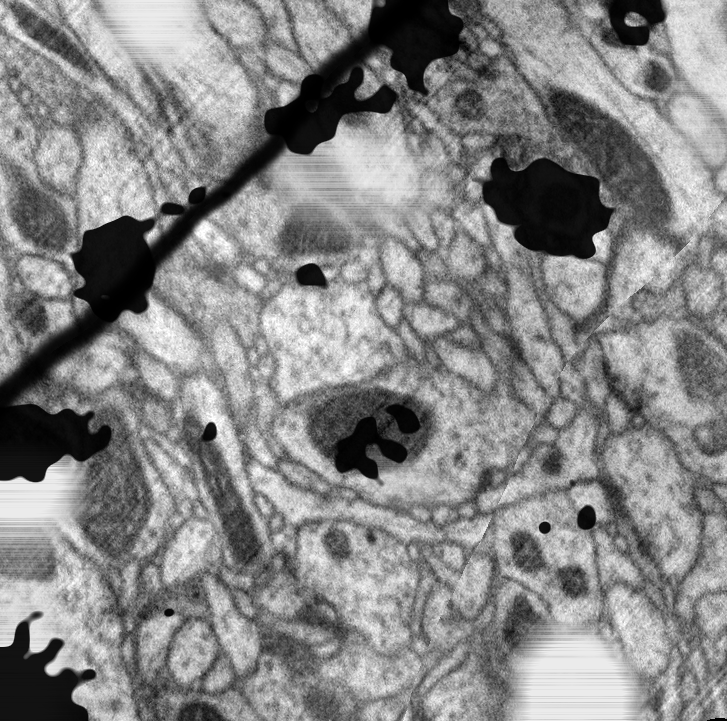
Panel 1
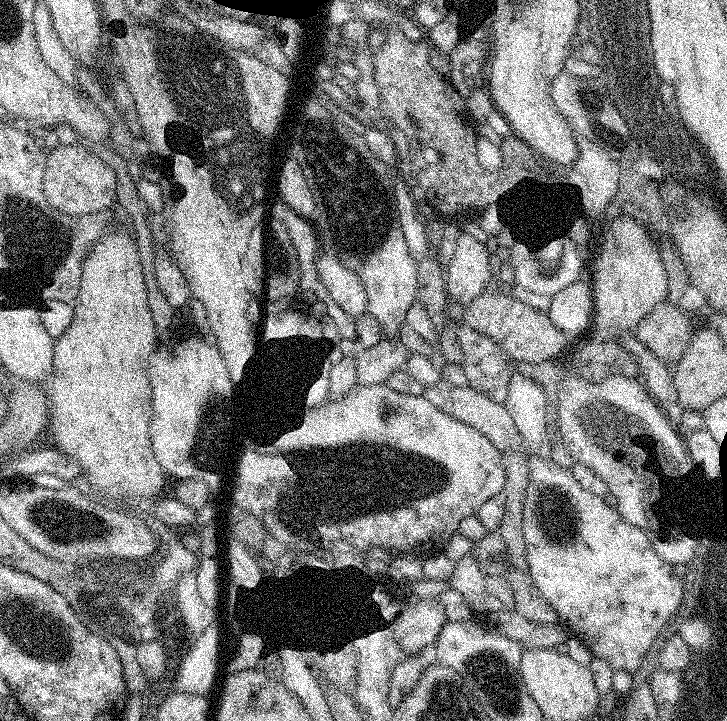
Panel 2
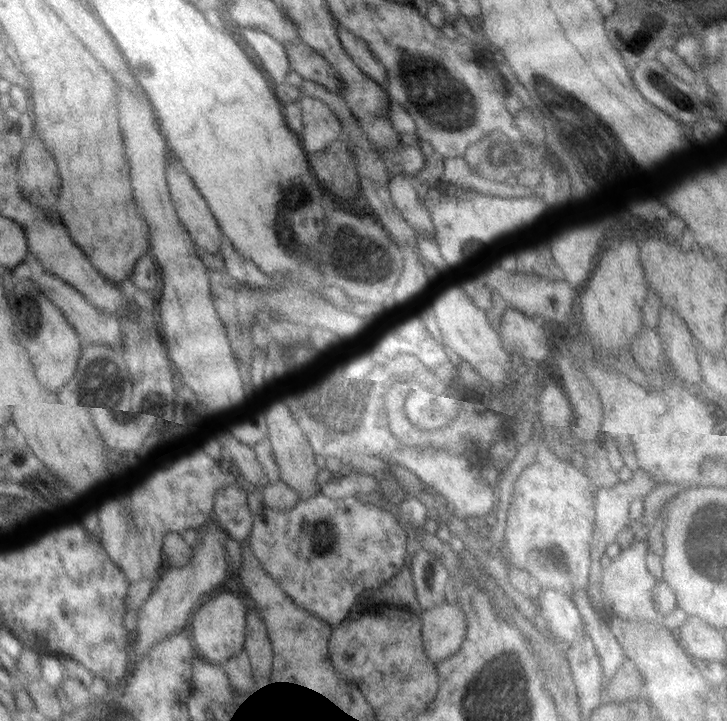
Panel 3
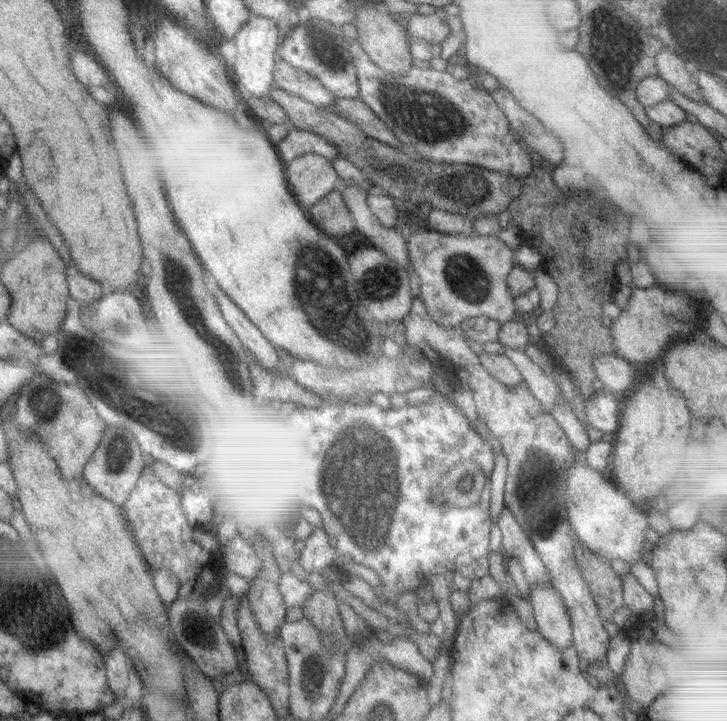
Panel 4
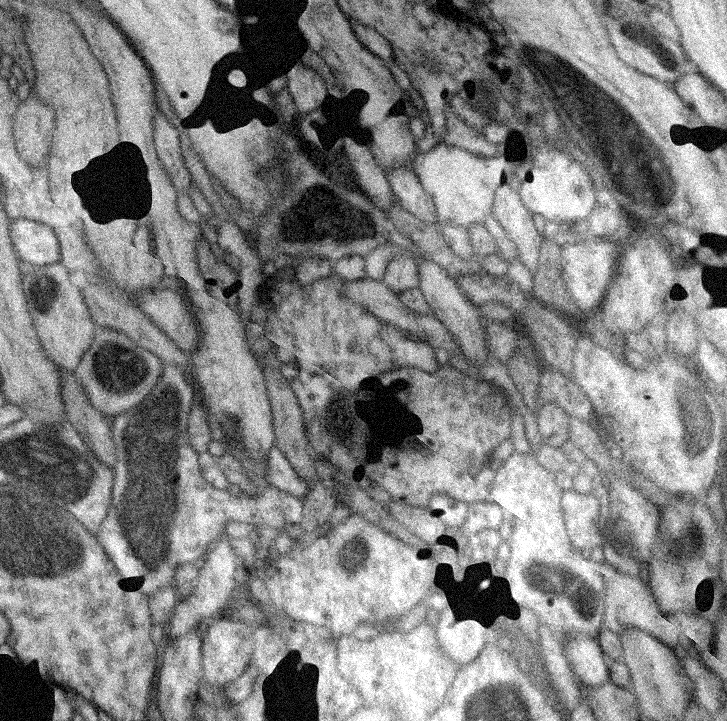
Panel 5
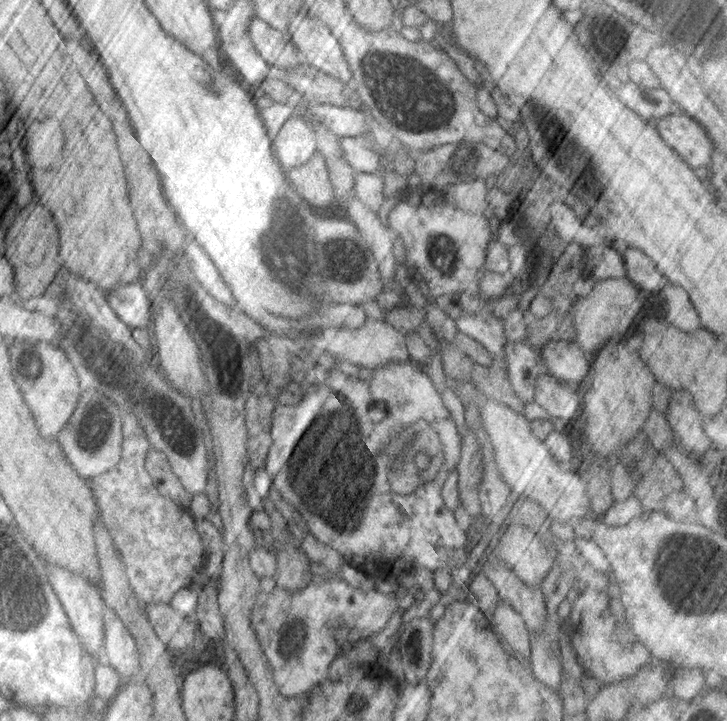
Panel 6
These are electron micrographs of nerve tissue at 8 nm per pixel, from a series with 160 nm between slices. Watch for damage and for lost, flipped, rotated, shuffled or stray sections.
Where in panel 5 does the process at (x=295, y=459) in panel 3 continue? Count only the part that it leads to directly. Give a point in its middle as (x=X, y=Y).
(x=290, y=431)

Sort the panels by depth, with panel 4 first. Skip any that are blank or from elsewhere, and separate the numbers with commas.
4, 6, 3, 5, 1, 2

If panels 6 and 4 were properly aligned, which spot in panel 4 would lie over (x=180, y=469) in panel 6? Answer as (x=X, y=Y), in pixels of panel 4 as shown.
(x=200, y=483)

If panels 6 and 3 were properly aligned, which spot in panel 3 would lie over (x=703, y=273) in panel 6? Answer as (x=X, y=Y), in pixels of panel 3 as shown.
(x=691, y=196)

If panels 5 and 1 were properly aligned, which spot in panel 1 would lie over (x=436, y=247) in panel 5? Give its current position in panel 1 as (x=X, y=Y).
(x=427, y=263)

